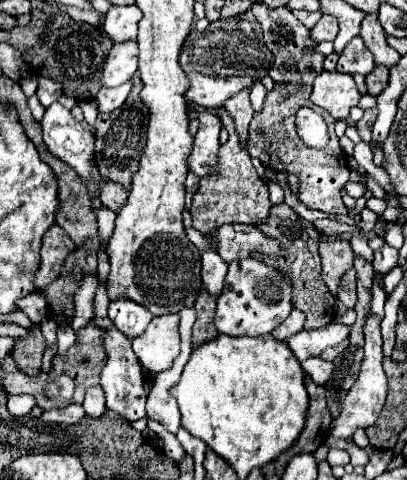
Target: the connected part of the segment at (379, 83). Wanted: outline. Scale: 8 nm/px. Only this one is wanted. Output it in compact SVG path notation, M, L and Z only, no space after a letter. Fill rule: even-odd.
M374 67L374 71L370 71L366 75L366 85L368 85L368 93L370 95L380 95L382 89L388 85L388 69L386 67Z

